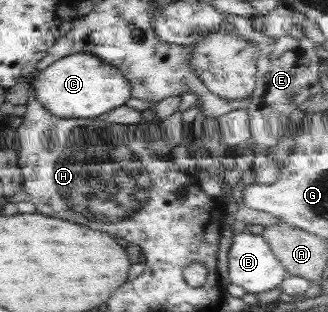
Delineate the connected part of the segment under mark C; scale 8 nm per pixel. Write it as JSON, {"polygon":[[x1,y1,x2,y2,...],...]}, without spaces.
{"polygon":[[84,53,71,54,53,62,38,75,33,75,29,83,36,101,59,119,97,118,124,106,131,97,129,80,120,70]]}

